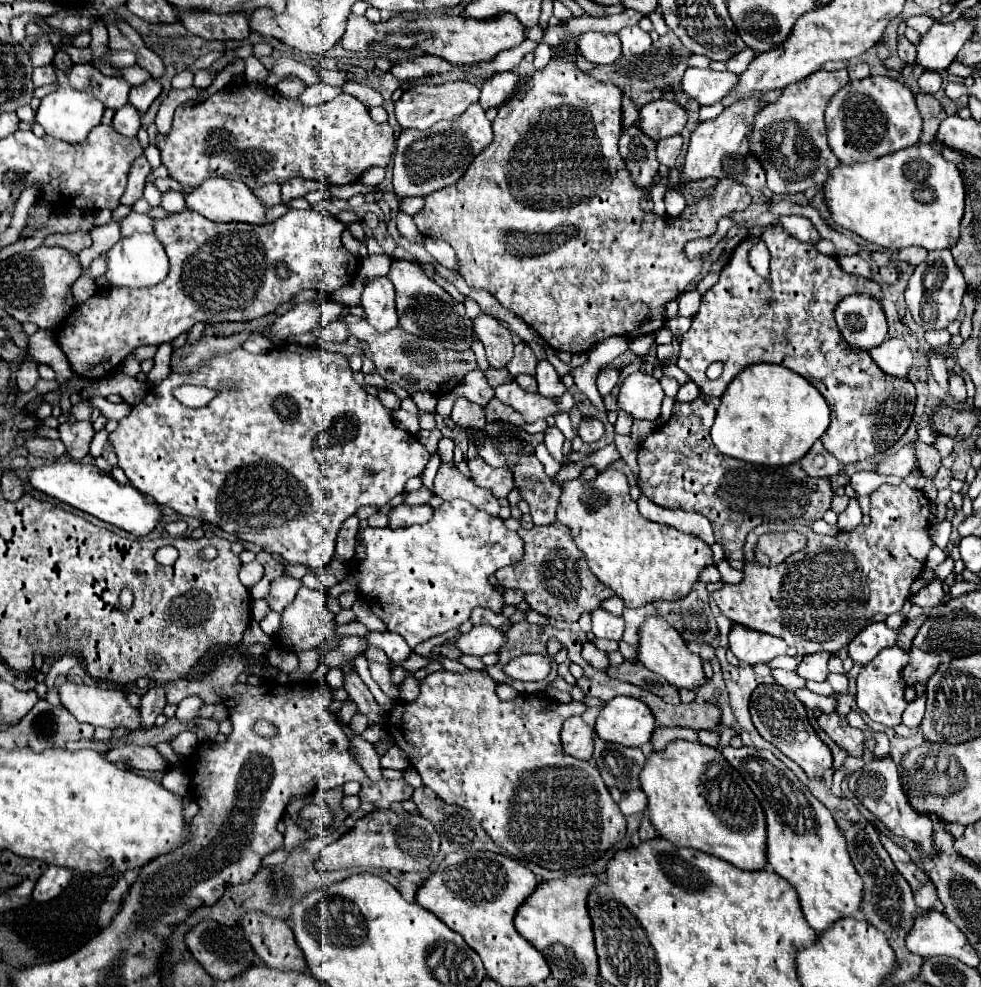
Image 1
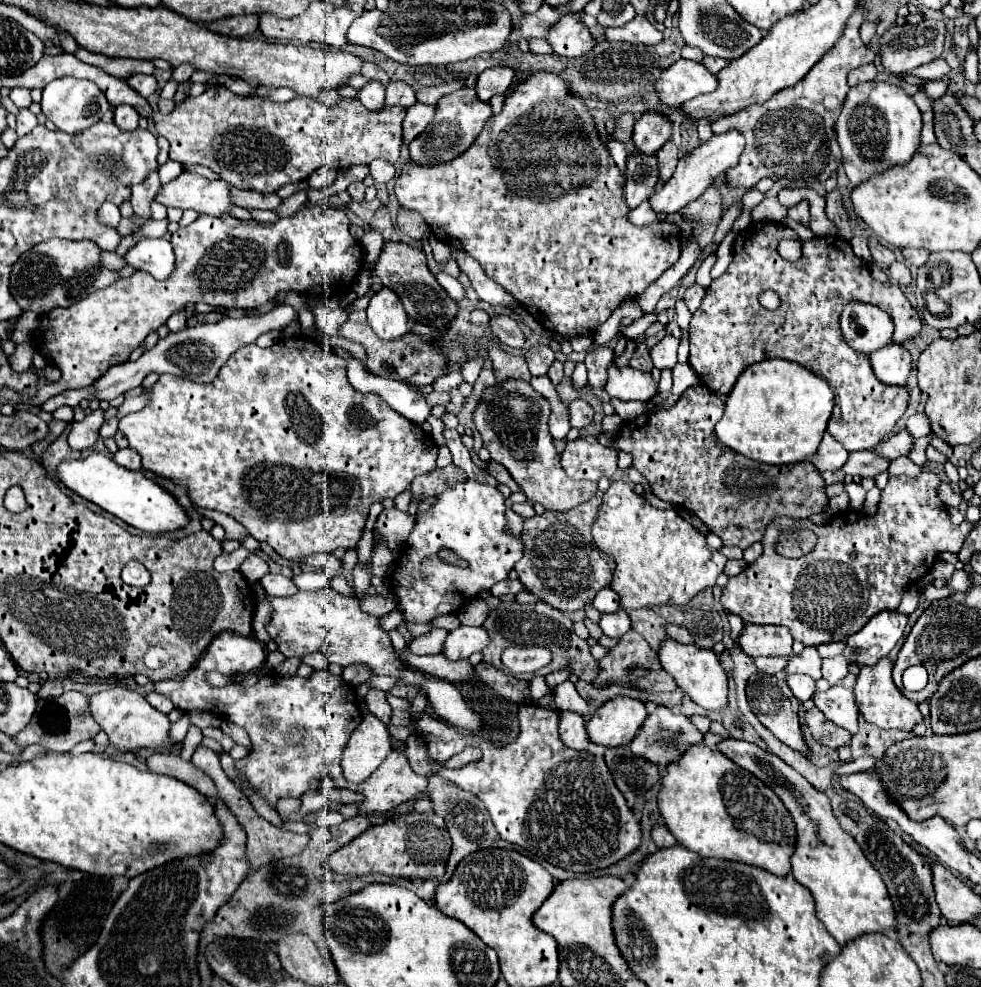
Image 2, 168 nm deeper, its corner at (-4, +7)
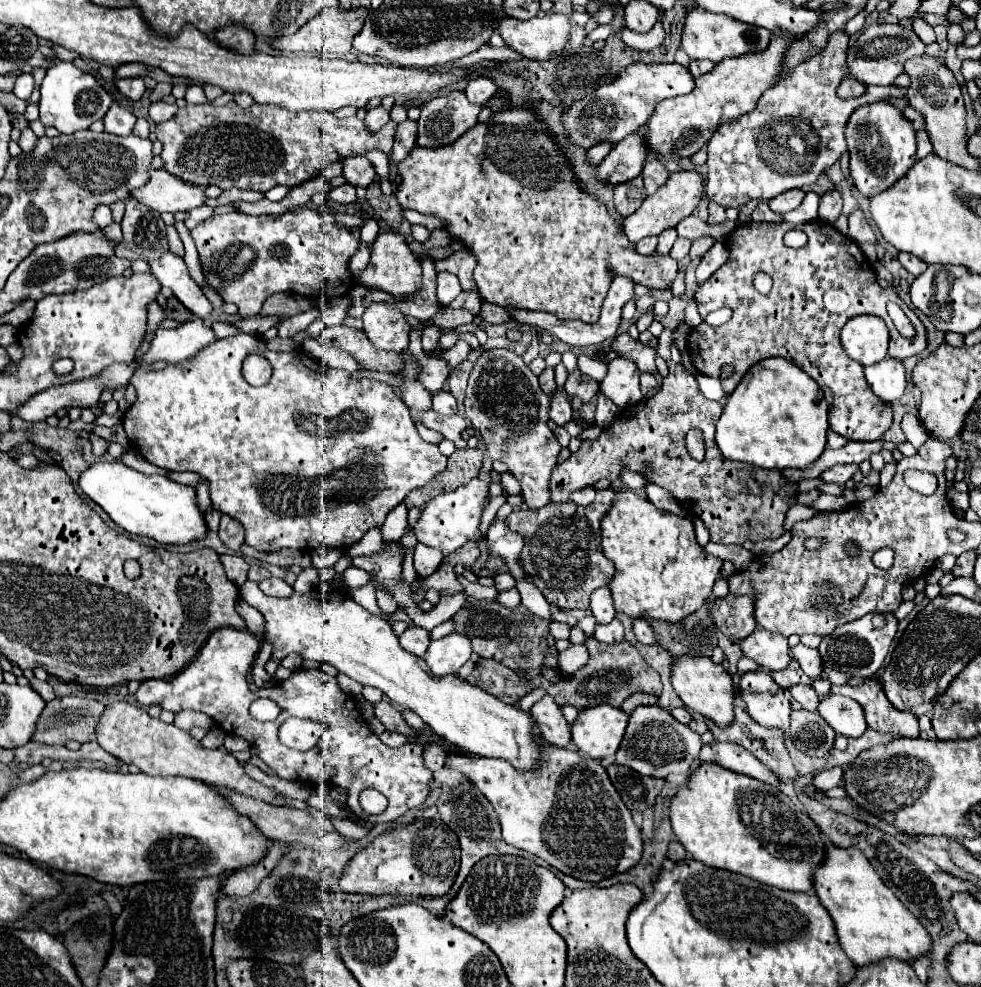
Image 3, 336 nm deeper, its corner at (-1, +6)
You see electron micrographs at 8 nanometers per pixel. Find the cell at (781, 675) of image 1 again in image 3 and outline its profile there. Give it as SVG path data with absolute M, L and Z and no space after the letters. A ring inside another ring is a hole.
M796 684L790 688L790 694L792 698L796 698L804 710L816 710L818 708L818 696L814 692L812 686L804 686L804 684Z

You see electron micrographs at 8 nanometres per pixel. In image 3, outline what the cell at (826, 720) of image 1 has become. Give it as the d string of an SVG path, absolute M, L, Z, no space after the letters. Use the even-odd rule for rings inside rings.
M792 710L788 736L800 752L808 756L826 756L836 734L818 712Z

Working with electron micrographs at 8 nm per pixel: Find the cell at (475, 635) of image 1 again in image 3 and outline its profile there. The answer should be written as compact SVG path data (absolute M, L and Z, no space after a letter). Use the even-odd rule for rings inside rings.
M448 634L440 640L430 642L424 660L432 674L436 676L446 676L446 674L456 674L472 654L472 644L468 638L462 634Z

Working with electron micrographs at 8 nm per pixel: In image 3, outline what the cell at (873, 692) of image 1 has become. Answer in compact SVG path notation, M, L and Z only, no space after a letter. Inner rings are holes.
M876 678L866 680L862 686L848 686L848 684L834 686L832 692L844 694L844 696L856 700L864 708L870 728L884 732L884 734L892 734L892 736L918 738L918 734L920 734L918 716L896 710L884 696L884 690Z

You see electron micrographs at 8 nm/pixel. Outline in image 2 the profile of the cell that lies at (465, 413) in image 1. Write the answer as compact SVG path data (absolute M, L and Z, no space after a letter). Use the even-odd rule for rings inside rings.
M473 359L473 361L465 363L465 365L463 365L463 371L461 371L463 379L465 379L469 385L473 385L473 383L477 381L477 377L479 377L481 367L483 367L483 361L481 361L481 359Z

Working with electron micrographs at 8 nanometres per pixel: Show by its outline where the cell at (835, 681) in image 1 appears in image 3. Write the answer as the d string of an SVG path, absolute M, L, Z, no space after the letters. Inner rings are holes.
M802 642L798 646L792 648L792 658L800 664L800 668L808 674L808 676L822 676L822 660L816 648L808 648Z

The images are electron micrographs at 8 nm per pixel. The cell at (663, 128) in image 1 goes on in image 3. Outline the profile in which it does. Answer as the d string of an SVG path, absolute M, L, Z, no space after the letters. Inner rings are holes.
M632 134L618 142L610 154L600 162L596 180L608 182L608 184L622 184L630 182L642 172L644 160L646 160L648 146L640 134Z

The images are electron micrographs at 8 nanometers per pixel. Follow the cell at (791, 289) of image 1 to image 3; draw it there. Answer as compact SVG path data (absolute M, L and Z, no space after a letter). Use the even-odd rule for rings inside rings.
M814 220L798 226L788 222L746 222L730 234L730 242L726 242L726 246L726 264L698 286L694 300L702 318L724 306L732 308L734 316L722 326L710 326L702 320L702 324L690 332L688 350L696 370L704 376L720 378L722 364L734 364L736 372L728 380L722 380L722 390L730 394L750 366L764 358L780 356L800 366L822 388L830 406L830 428L836 434L854 442L880 440L892 424L892 408L876 398L868 388L864 368L846 356L840 346L840 330L854 316L880 316L889 329L889 356L903 361L926 348L926 330L918 316L894 290L886 290L878 284L876 272L874 268L870 270L868 258L862 254L858 244L852 238L842 236L828 222ZM792 228L808 234L808 244L804 248L794 250L784 246L782 238ZM758 272L772 278L772 290L768 294L760 294L752 284L752 278ZM888 302L896 302L906 312L916 328L914 338L904 338L896 330L886 312Z

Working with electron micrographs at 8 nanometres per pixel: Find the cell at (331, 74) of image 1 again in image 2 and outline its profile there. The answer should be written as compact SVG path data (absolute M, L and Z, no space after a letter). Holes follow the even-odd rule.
M365 61L365 65L361 67L361 71L359 71L363 77L367 77L367 79L379 79L383 85L387 85L389 83L389 77L387 77L387 73L379 67L379 65L375 65L375 63L369 63L369 61Z

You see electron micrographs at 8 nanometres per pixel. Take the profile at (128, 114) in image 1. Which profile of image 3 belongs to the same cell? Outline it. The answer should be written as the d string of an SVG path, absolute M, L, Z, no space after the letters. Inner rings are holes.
M114 102L102 122L104 122L106 132L112 132L116 136L128 136L132 134L132 128L136 124L136 116L128 108Z

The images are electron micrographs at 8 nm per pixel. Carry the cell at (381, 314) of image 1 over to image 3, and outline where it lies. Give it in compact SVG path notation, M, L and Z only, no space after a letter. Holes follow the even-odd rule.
M374 302L366 306L362 320L364 332L376 348L390 352L404 352L408 348L410 326L406 324L404 314L396 306Z

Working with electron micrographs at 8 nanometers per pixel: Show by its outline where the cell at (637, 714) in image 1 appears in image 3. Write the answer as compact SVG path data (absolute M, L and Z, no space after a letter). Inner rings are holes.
M608 704L586 708L572 722L572 742L582 756L594 760L614 756L622 742L626 722L628 716L620 708Z

